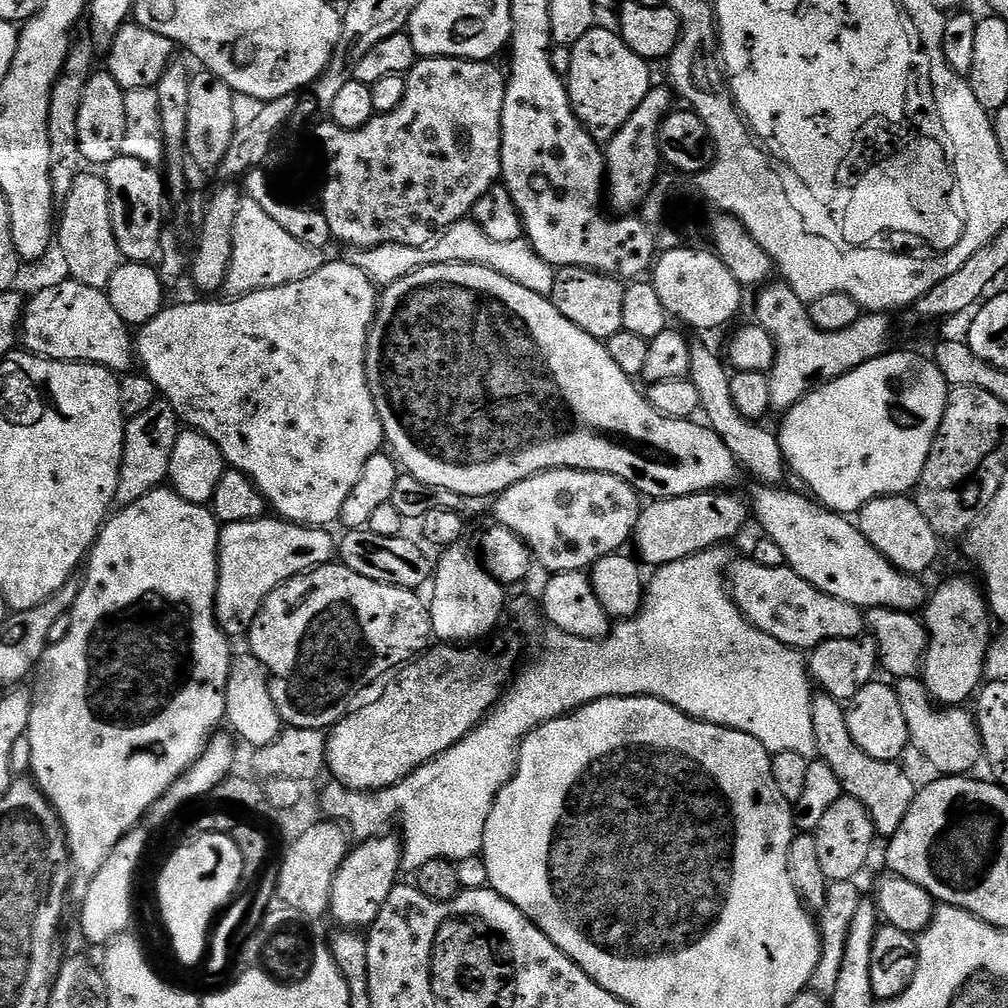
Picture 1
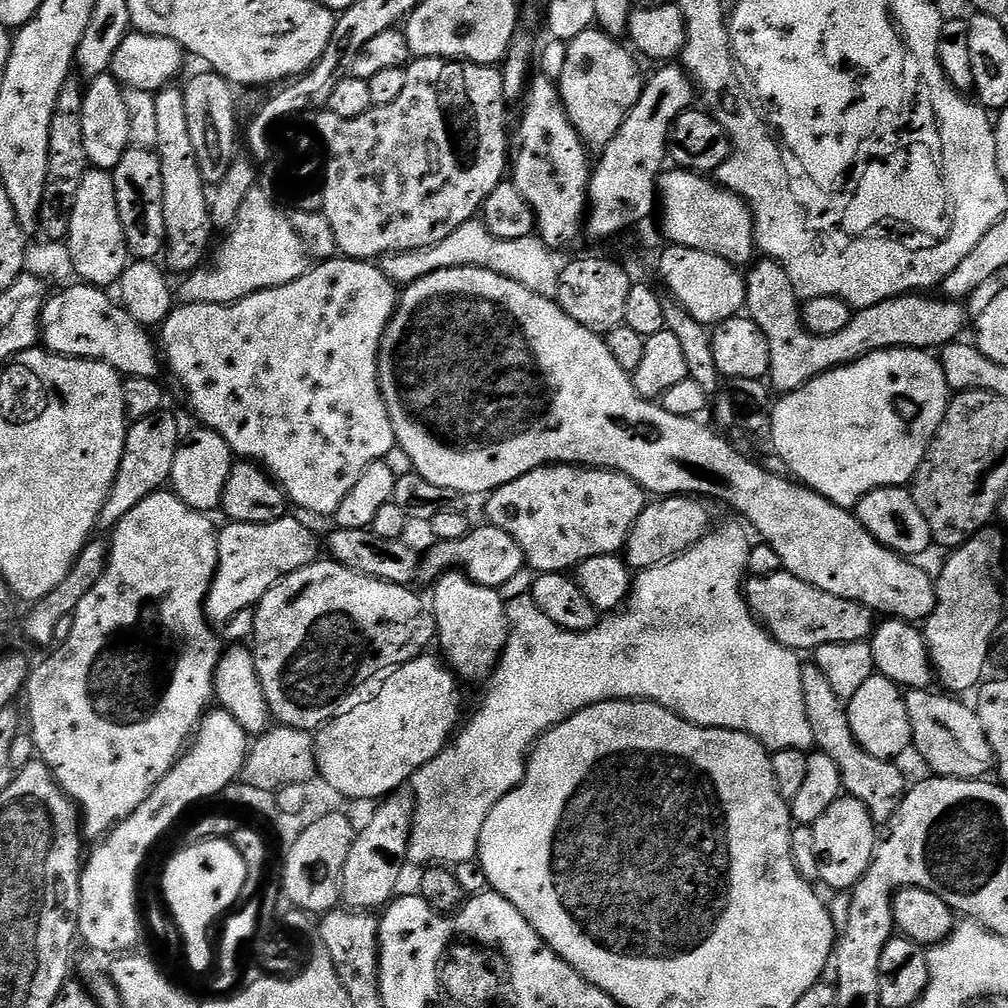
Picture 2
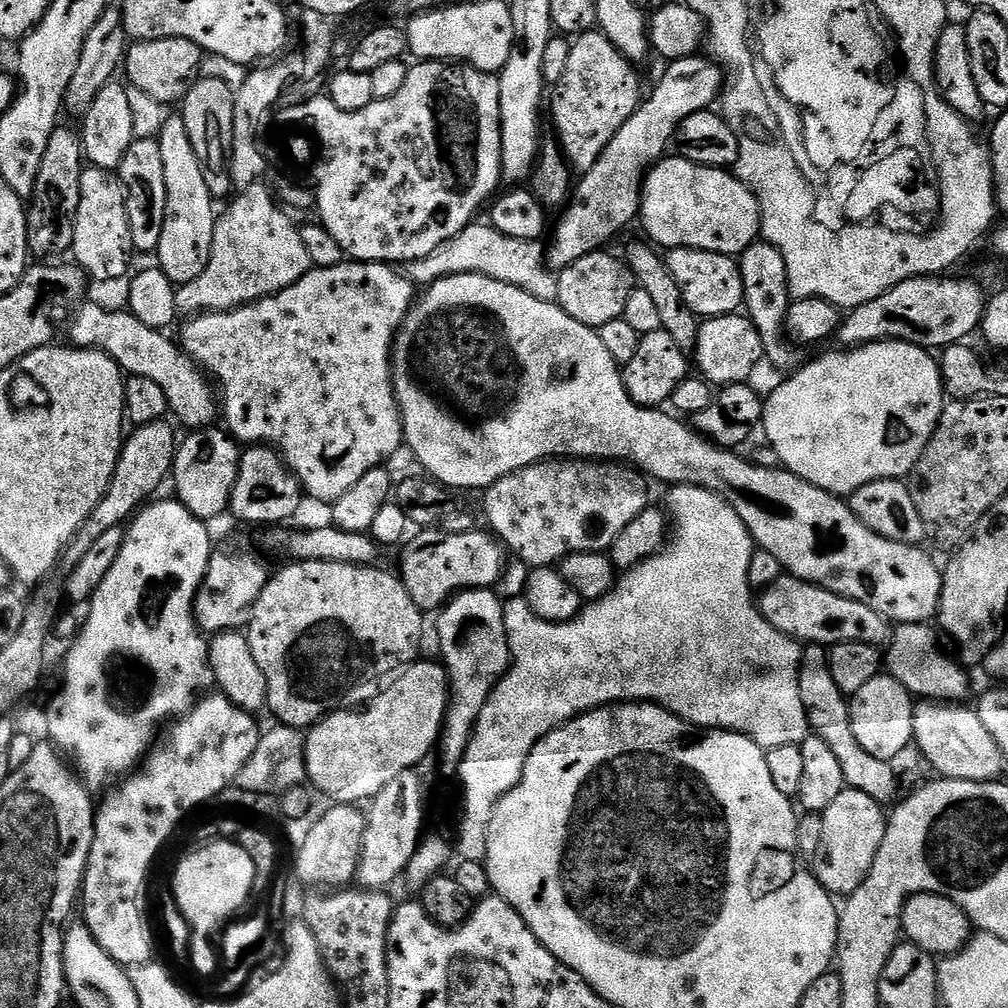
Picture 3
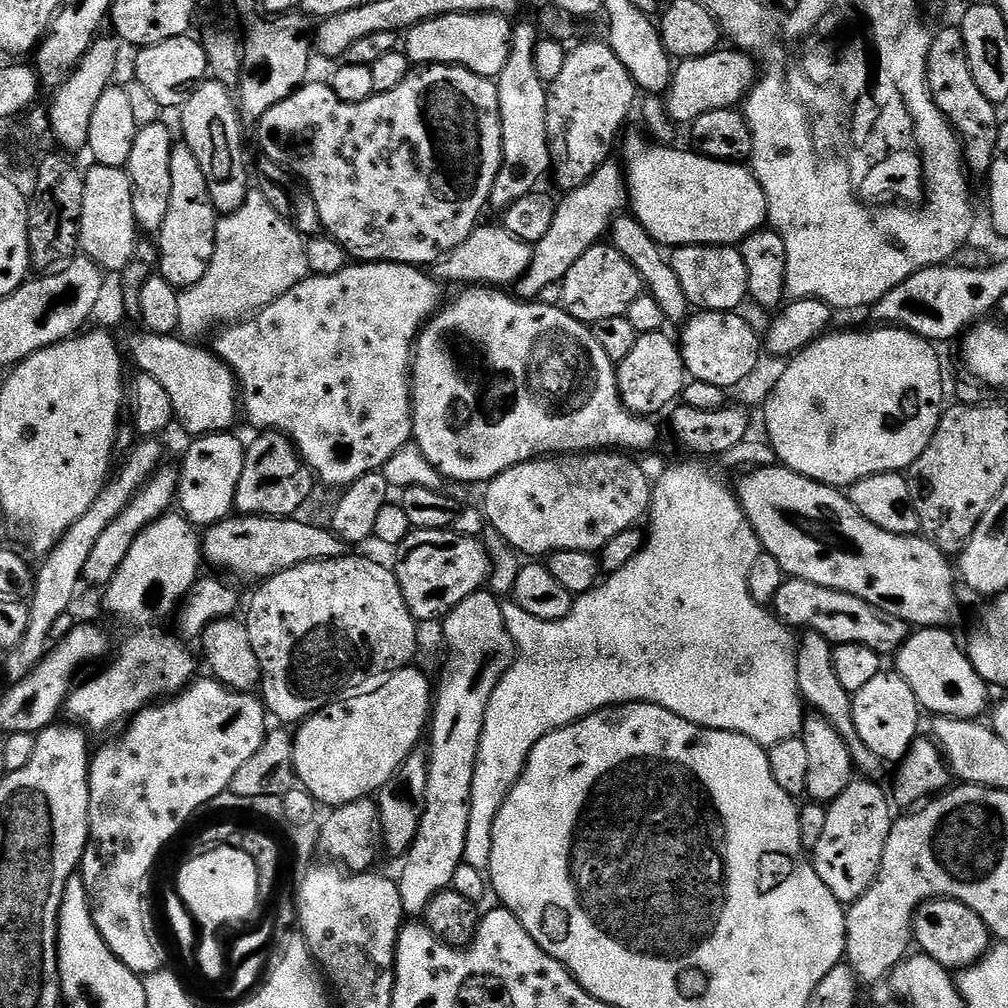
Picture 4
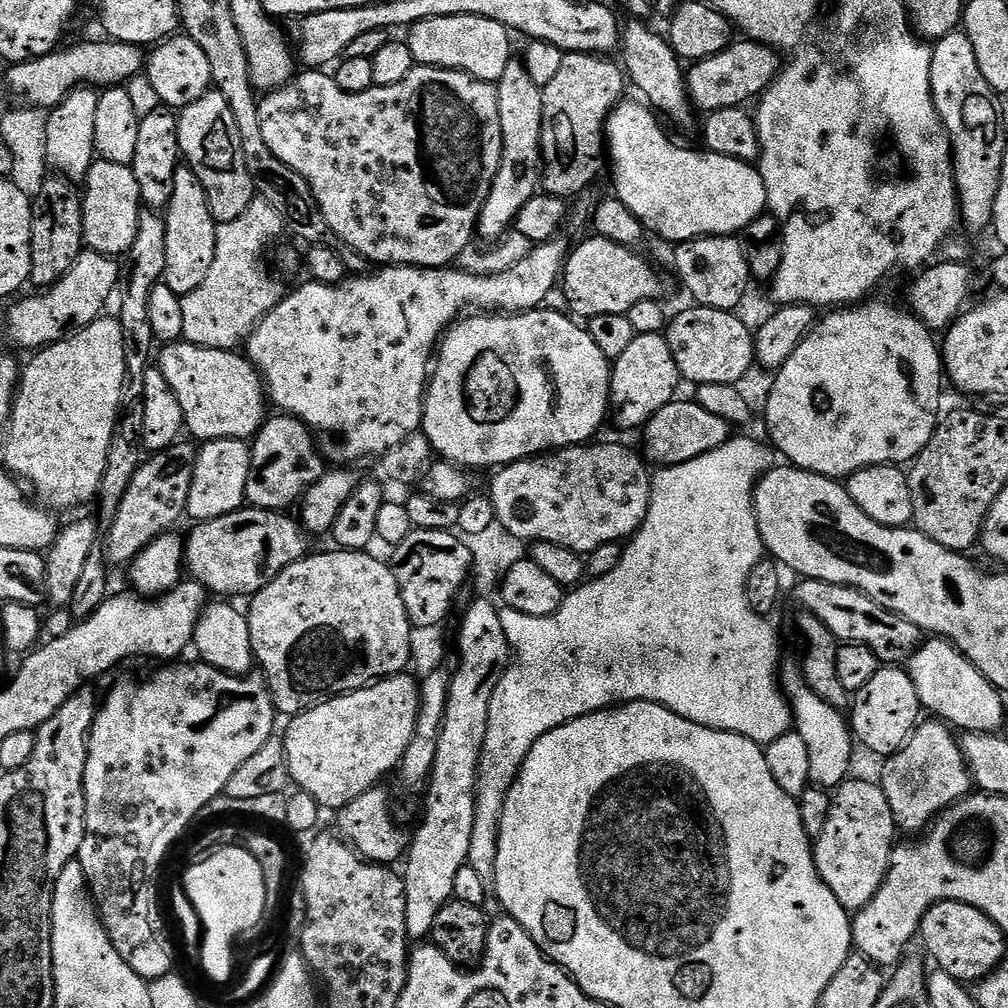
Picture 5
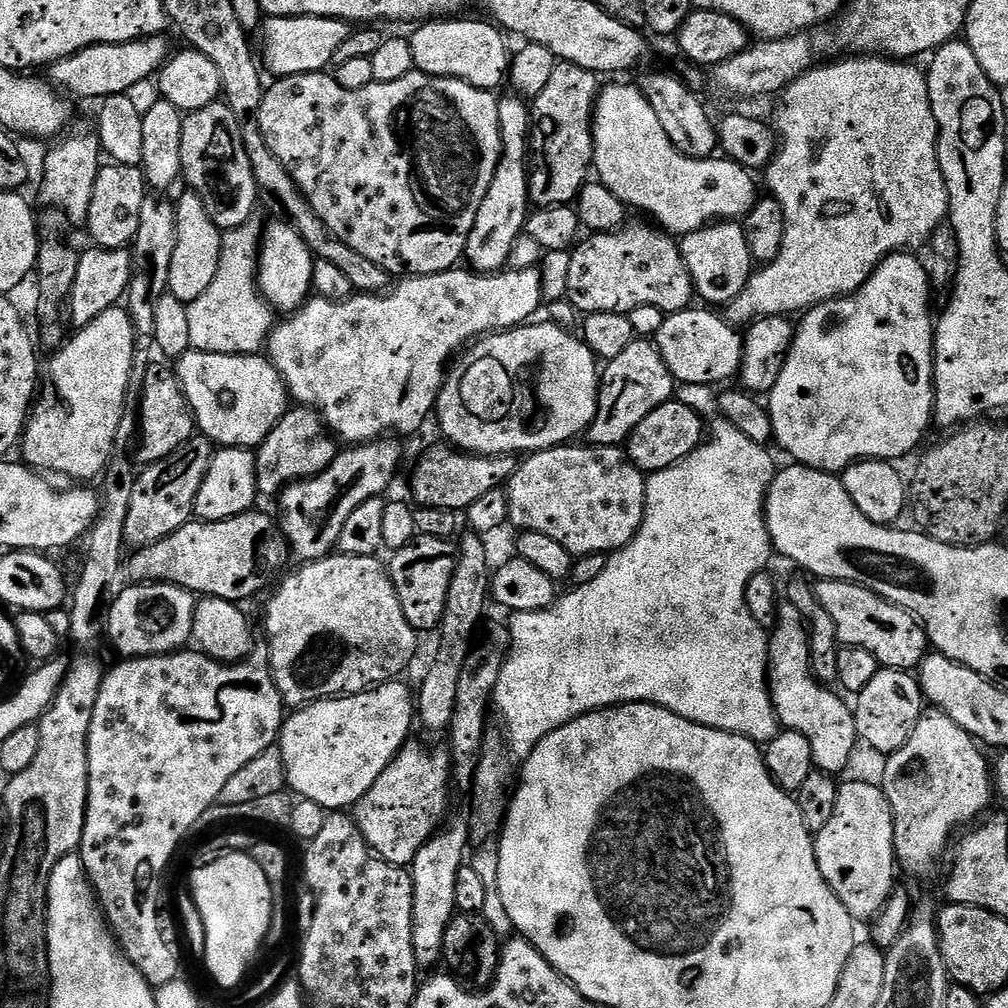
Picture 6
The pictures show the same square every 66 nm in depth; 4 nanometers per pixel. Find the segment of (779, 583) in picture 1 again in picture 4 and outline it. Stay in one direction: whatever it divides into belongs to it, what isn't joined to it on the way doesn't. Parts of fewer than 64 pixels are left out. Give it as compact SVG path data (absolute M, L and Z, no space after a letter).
M795 578L785 579L778 590L774 601L774 612L793 629L817 632L827 640L831 640L833 645L870 646L870 650L880 653L884 658L895 654L908 641L910 635L910 626L905 620L894 614L886 614L886 610L878 610L878 606L862 598Z

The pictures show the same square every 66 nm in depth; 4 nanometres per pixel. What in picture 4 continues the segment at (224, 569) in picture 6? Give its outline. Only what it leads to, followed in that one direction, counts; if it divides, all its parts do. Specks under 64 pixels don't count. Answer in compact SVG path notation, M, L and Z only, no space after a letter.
M233 514L228 519L213 524L203 533L203 559L244 580L263 582L299 564L333 560L345 555L346 545L332 533L331 527L319 528L316 524L307 524L300 519Z

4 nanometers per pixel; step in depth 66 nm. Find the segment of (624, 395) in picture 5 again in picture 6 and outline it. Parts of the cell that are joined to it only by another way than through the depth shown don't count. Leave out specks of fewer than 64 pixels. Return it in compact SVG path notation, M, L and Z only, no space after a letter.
M648 338L633 339L632 344L626 346L626 350L622 350L622 354L618 354L618 358L609 360L603 365L600 393L598 394L598 410L594 414L594 422L586 433L587 443L592 446L598 444L623 445L627 441L628 435L634 430L634 426L638 426L638 422L642 422L642 418L646 418L646 414L650 414L650 410L658 410L658 406L673 399L673 396L672 375L670 370L666 370L666 362L662 362L662 354L656 349L655 343Z

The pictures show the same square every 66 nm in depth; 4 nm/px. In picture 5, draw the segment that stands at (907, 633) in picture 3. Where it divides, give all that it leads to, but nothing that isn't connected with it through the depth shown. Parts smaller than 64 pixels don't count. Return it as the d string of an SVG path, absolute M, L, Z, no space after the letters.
M928 638L906 662L921 709L961 733L996 734L1004 724L1005 697L947 640Z

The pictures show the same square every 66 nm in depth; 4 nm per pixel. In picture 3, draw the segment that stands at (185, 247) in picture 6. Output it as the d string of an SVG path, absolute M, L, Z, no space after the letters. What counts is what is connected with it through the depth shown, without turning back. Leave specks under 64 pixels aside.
M165 115L155 139L158 142L158 150L162 153L162 170L166 170L166 218L162 222L162 238L158 238L158 246L154 253L154 259L156 259L155 263L166 274L166 278L170 278L172 284L179 286L186 282L194 282L194 278L198 278L198 274L202 274L202 270L206 270L206 262L210 262L210 250L214 246L214 226L218 219L218 208L212 205L215 204L214 198L210 194L210 186L206 186L206 174L202 174L202 162L198 162L198 154L194 154L194 142L190 142L190 134L186 130L186 122L183 115Z

